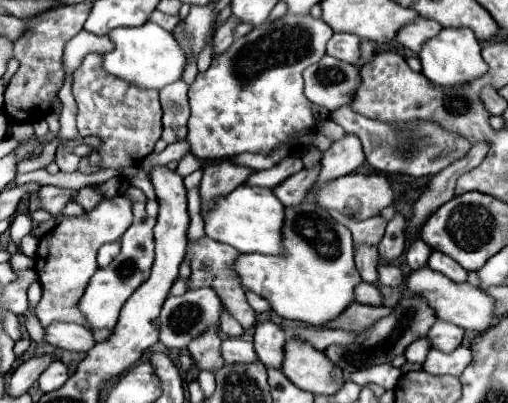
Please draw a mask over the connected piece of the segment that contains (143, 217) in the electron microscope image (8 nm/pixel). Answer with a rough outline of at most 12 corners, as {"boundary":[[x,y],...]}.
{"boundary":[[142,189],[122,251],[90,279],[78,309],[92,331],[112,329],[150,277],[152,229]]}

